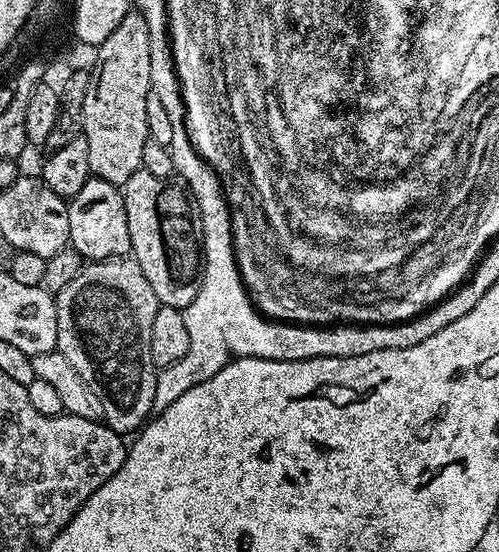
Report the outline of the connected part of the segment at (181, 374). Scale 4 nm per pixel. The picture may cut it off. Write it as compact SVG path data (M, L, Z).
M152 33L148 37L148 49L152 53L150 89L168 112L172 124L172 165L175 176L192 196L200 224L202 245L202 284L200 293L184 309L184 325L188 325L188 353L176 365L158 371L154 411L168 409L176 397L188 393L192 385L206 383L208 377L216 377L220 369L228 367L231 359L271 359L272 361L304 361L320 357L364 357L364 353L377 353L379 349L408 349L420 345L424 337L440 333L444 325L452 325L454 315L464 317L466 307L476 305L474 295L462 299L462 295L449 294L434 307L427 307L414 319L385 325L291 325L286 321L271 321L250 301L250 295L238 272L238 262L232 245L230 210L213 167L202 158L186 121L186 106L182 100L182 85L174 70L174 54L170 52L169 34Z

